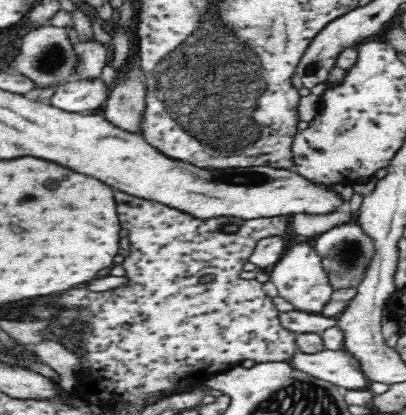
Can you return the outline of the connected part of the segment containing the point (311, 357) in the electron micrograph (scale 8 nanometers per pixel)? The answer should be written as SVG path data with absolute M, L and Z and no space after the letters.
M345 349L321 353L303 353L298 351L289 360L289 364L297 371L303 371L311 377L333 383L343 390L369 389L369 381L362 375L357 360Z

